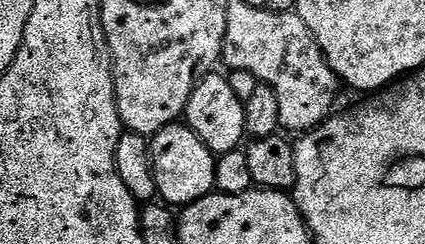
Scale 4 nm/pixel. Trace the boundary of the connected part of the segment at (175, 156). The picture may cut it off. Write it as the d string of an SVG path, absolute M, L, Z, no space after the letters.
M185 122L170 123L153 136L150 159L154 162L157 198L171 208L186 207L215 190L217 158Z

